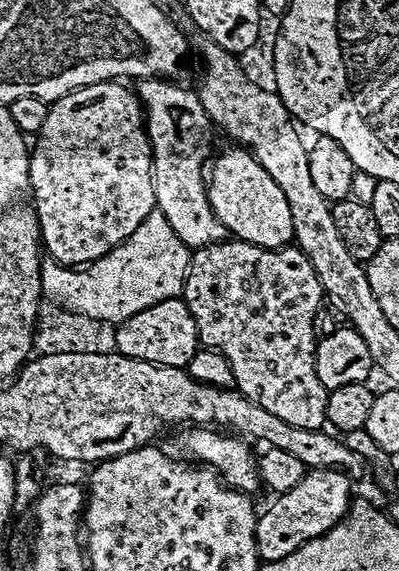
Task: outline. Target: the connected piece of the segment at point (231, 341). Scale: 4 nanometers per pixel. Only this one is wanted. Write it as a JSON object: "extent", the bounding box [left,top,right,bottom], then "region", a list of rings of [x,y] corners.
{"extent":[181,237,328,431],"region":[[[230,237],[221,243],[199,247],[191,254],[190,267],[186,271],[186,284],[182,287],[181,298],[185,299],[192,317],[196,321],[199,344],[203,348],[218,351],[226,358],[234,374],[234,387],[237,390],[249,397],[256,405],[268,409],[268,413],[288,421],[288,425],[296,425],[300,429],[312,429],[313,431],[323,430],[327,426],[326,396],[328,392],[326,386],[320,381],[320,377],[316,377],[316,357],[314,356],[316,346],[314,318],[318,315],[318,306],[321,305],[322,299],[324,303],[324,292],[316,277],[316,269],[312,269],[308,257],[304,257],[304,253],[298,246],[258,247],[255,243],[246,243],[243,239]]]}

